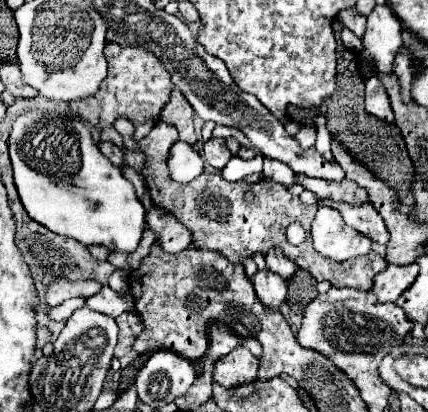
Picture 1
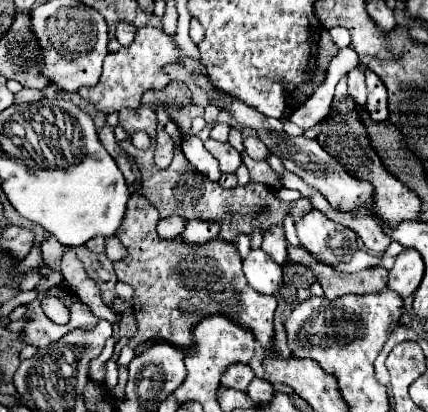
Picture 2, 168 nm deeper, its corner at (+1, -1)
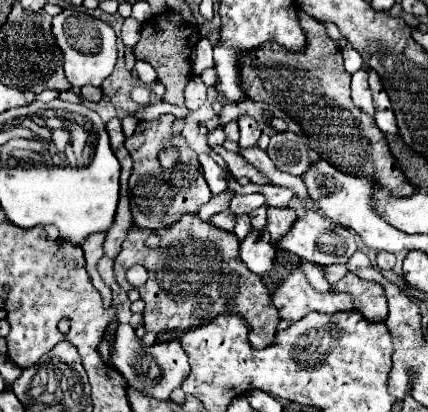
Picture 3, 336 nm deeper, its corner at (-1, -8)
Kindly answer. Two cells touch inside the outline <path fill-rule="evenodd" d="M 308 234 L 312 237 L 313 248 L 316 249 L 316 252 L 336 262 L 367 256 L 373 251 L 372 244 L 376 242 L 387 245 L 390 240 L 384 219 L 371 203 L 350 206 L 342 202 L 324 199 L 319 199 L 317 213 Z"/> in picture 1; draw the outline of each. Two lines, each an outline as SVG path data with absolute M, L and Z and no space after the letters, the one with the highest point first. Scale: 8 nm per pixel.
M319 199L319 205L328 205L340 212L349 228L361 232L363 236L368 236L369 240L383 245L389 242L390 235L384 219L371 203L350 206L342 202Z
M318 204L308 234L316 252L336 262L367 256L373 251L372 244L375 243L368 236L349 228L340 212L328 205Z

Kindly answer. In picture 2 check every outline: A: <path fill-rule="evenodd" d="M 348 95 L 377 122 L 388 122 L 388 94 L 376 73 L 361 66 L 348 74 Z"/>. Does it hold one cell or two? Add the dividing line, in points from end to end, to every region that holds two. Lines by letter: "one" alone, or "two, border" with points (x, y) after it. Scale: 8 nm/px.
A: two, border (364, 69), (363, 74), (367, 93), (366, 109)

